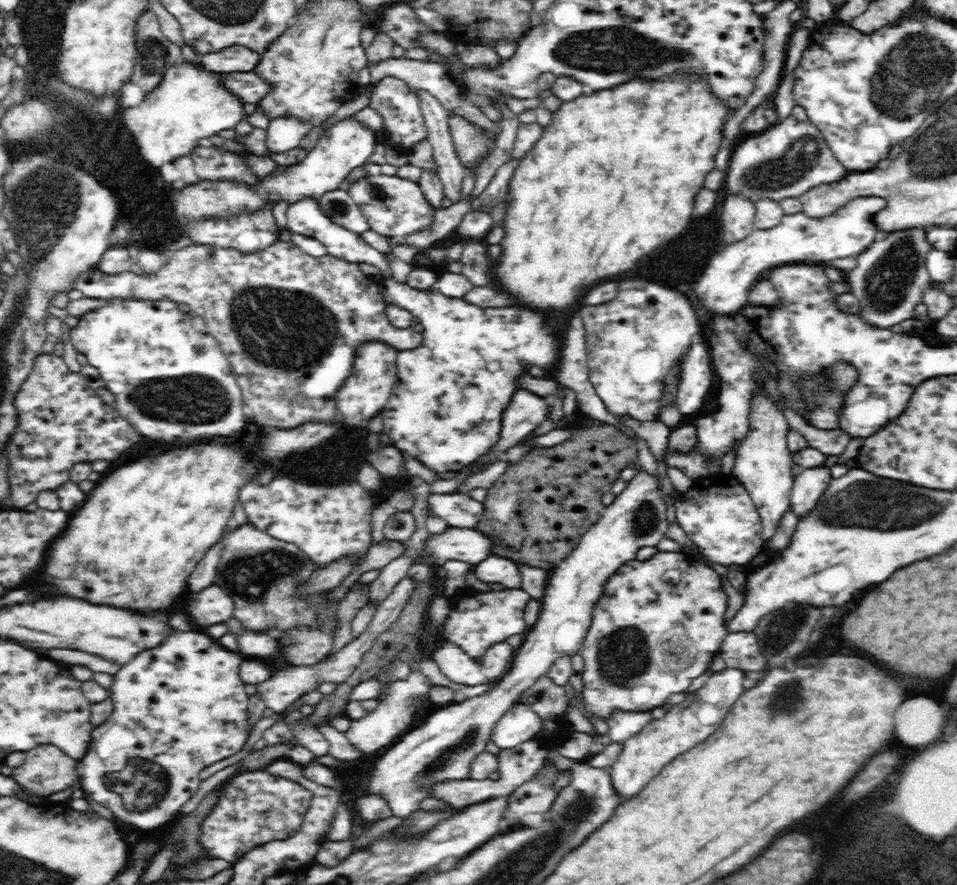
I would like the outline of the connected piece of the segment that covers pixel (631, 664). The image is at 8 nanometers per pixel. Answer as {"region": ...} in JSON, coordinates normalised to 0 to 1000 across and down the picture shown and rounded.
{"region":[[[713,623],[685,624],[677,633],[654,636],[633,658],[632,672],[625,689],[621,689],[621,703],[605,734],[610,745],[609,793],[629,814],[637,811],[642,800],[656,805],[681,801],[692,798],[700,784],[716,783],[722,769],[736,762],[744,739],[753,734],[762,715],[757,707],[761,673],[752,661],[751,649]]]}

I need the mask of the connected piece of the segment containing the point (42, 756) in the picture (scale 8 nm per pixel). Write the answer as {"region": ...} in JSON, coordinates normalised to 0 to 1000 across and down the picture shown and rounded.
{"region":[[[40,842],[26,851],[23,866],[11,875],[22,892],[33,899],[50,899],[73,890],[83,879],[80,861],[72,856],[60,843]]]}

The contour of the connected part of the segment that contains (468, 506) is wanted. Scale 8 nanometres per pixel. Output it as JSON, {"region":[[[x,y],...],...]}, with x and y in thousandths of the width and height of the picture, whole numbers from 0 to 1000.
{"region":[[[483,556],[450,557],[446,567],[452,581],[464,586],[469,595],[497,598],[506,580],[506,568]]]}

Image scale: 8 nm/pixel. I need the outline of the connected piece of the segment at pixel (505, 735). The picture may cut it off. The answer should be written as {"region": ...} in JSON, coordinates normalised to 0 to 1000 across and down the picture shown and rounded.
{"region":[[[540,792],[516,818],[512,834],[521,846],[533,846],[556,834],[566,825],[566,810]]]}

